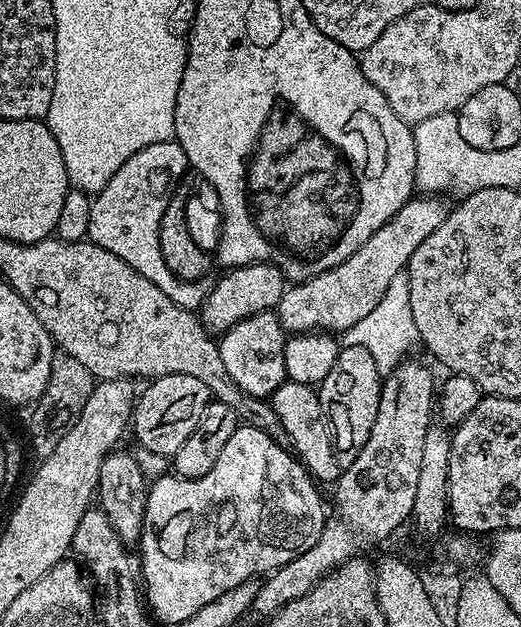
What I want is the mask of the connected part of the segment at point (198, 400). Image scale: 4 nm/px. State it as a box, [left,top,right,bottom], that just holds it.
[132,374,212,458]

